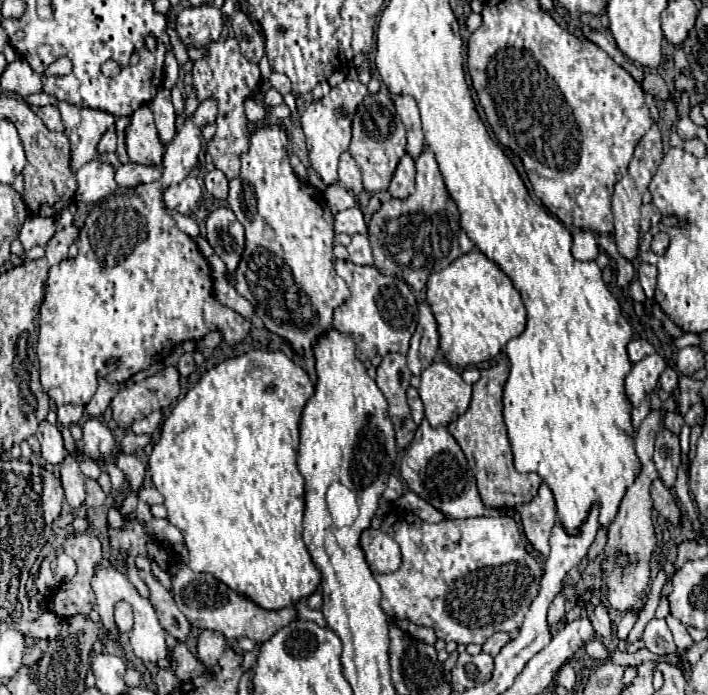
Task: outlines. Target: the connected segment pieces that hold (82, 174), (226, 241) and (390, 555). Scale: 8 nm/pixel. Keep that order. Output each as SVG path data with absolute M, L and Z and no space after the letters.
M91 160L77 170L77 192L79 202L99 202L109 196L115 188L115 168L103 160Z
M229 208L213 210L207 218L207 240L215 254L235 272L245 246L245 232Z
M367 528L361 534L361 548L373 574L389 574L401 566L401 550L393 536Z

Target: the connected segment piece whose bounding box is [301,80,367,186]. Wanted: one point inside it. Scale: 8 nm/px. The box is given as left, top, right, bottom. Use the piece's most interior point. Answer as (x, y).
(327, 123)

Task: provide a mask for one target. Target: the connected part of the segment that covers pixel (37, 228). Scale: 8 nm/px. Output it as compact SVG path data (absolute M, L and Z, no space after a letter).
M29 216L19 232L19 240L25 250L33 246L45 246L49 238L55 234L55 220L49 218L39 218L39 216Z

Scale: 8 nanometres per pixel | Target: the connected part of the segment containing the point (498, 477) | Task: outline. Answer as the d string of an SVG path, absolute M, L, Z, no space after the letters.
M501 358L495 366L481 372L481 378L472 386L472 399L469 410L447 428L465 452L469 466L475 474L481 500L487 508L517 506L533 500L539 490L541 478L537 474L521 474L513 468L513 454L507 438L507 428L503 422L503 386L509 376L509 362Z

